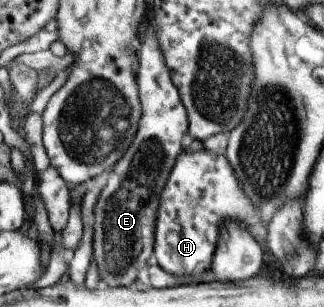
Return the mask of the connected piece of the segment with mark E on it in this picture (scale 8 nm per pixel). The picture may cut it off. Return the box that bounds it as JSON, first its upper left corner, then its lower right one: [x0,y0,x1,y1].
[93,22,189,287]

